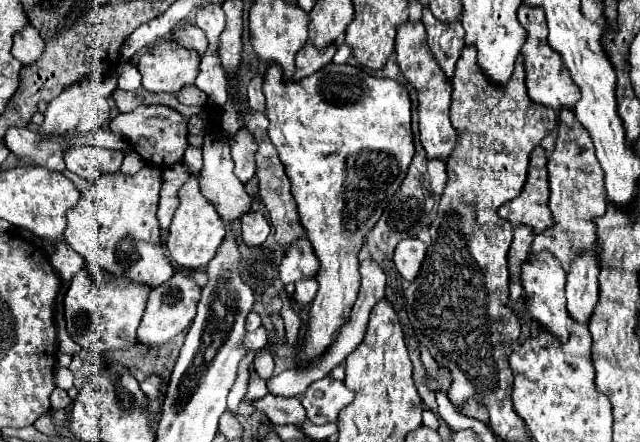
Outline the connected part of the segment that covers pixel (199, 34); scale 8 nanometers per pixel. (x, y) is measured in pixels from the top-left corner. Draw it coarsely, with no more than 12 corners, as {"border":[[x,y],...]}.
{"border":[[196,25],[176,29],[174,41],[194,49],[200,57],[208,39]]}

